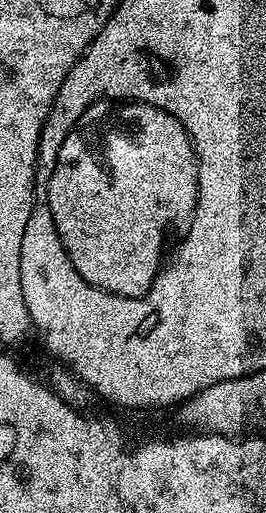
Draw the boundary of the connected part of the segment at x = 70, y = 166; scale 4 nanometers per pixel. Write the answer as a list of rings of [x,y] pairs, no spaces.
[[[101,100],[86,108],[58,148],[47,200],[62,248],[66,248],[78,276],[108,294],[141,298],[165,261],[164,237],[172,222],[191,219],[196,208],[196,164],[194,143],[169,110],[135,100]]]

